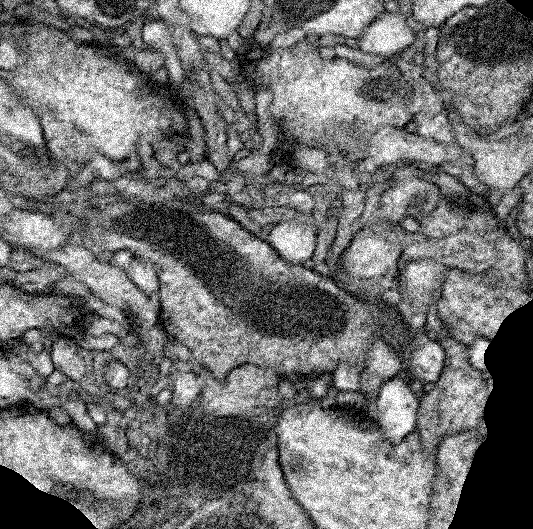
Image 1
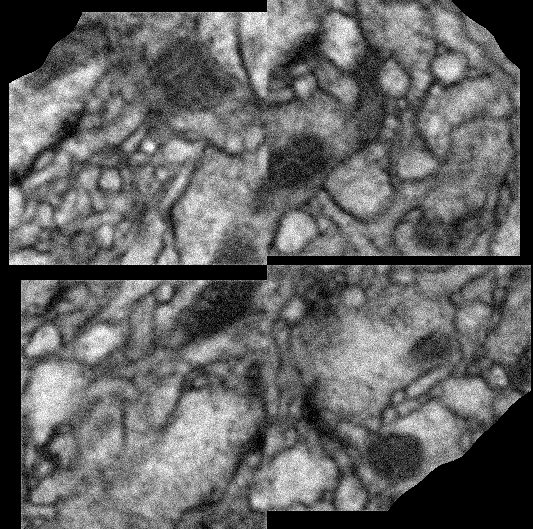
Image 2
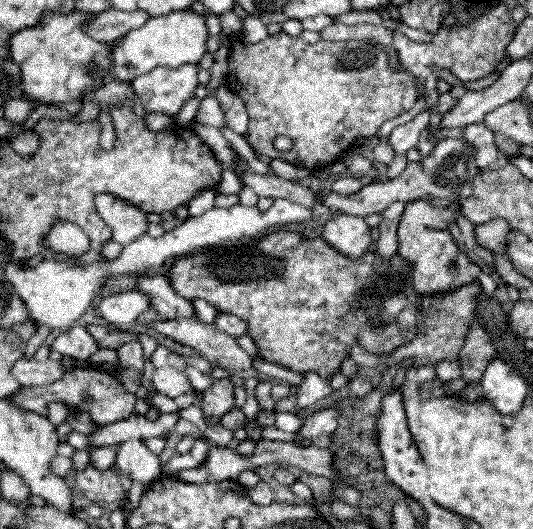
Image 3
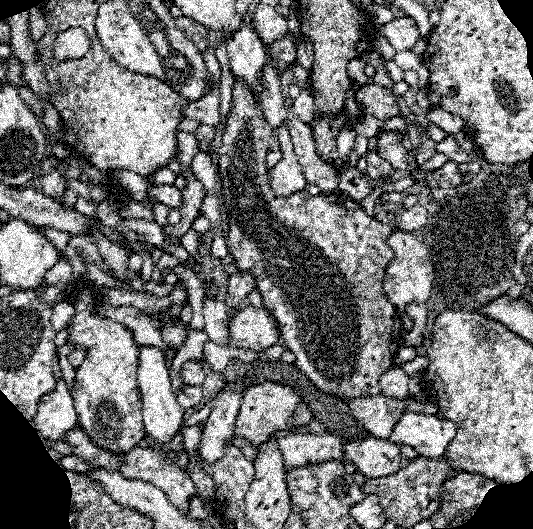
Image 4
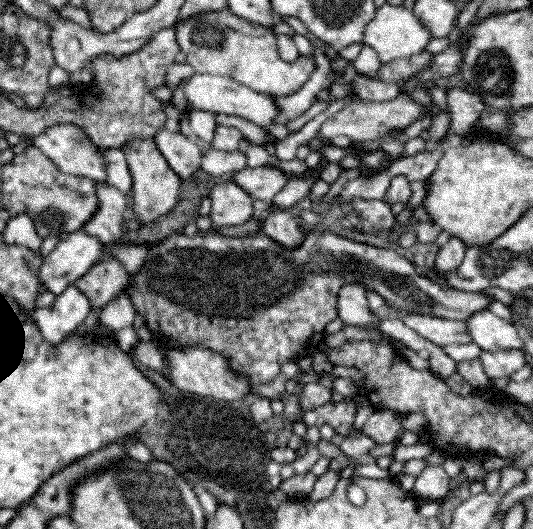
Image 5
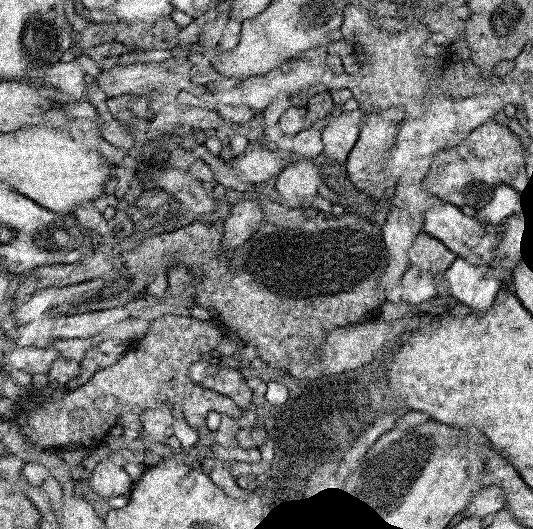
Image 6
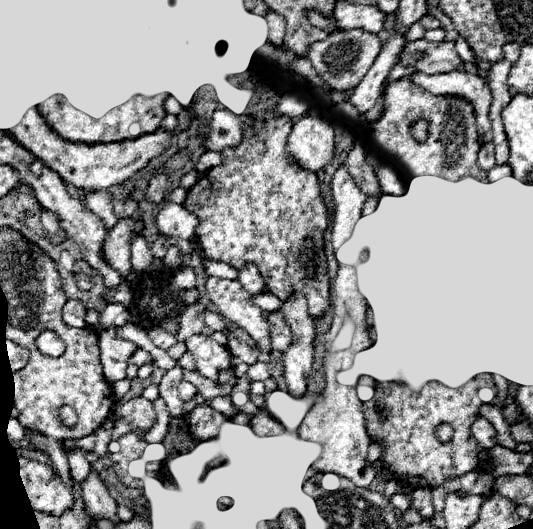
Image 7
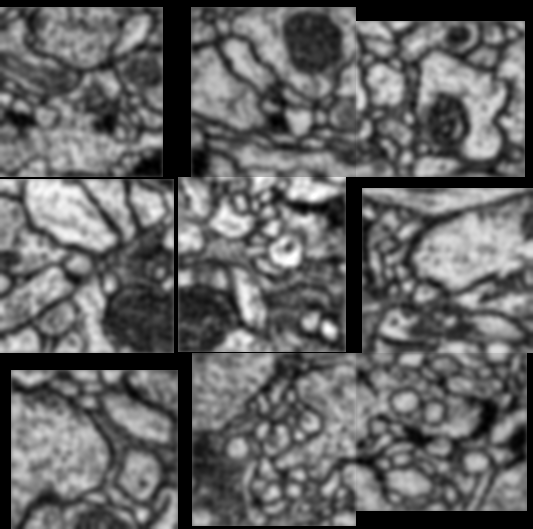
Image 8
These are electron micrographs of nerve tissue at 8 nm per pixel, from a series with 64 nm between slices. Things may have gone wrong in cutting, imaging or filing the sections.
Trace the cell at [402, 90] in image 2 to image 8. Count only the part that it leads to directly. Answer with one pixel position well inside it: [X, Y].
[21, 304]

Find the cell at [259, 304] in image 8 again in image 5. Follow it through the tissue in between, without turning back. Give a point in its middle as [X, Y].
[282, 227]

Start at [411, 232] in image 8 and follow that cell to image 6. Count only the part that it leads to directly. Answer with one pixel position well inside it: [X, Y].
[111, 154]

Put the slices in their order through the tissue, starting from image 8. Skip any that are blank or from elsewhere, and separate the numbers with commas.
8, 6, 5, 4, 1, 2, 3, 7

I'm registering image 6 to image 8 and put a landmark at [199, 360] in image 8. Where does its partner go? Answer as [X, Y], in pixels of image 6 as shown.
[311, 304]

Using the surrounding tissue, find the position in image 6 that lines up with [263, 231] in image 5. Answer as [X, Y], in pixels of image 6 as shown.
[265, 214]

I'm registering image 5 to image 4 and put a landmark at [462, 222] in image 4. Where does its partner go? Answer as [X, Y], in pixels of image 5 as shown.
[236, 446]

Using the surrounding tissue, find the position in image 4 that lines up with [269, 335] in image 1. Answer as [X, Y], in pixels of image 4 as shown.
[353, 303]

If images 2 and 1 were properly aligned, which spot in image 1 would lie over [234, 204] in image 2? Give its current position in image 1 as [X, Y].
[228, 317]

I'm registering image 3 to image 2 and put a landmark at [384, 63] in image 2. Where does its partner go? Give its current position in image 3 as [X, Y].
[523, 336]

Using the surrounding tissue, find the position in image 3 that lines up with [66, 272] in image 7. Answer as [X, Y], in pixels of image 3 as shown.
[296, 493]

